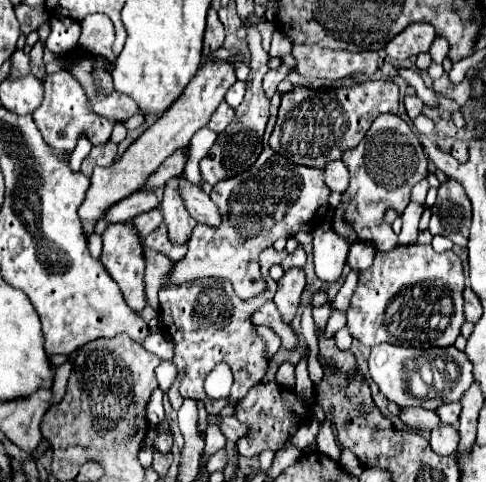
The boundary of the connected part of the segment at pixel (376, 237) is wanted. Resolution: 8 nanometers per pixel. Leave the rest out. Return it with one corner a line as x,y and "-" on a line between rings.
381,115
367,131
363,145
341,155
349,167
349,187
333,213
331,229
347,243
371,243
375,251
389,251
397,245
397,235
383,219
387,209
405,209
415,183
427,177
427,155
419,137
399,115

